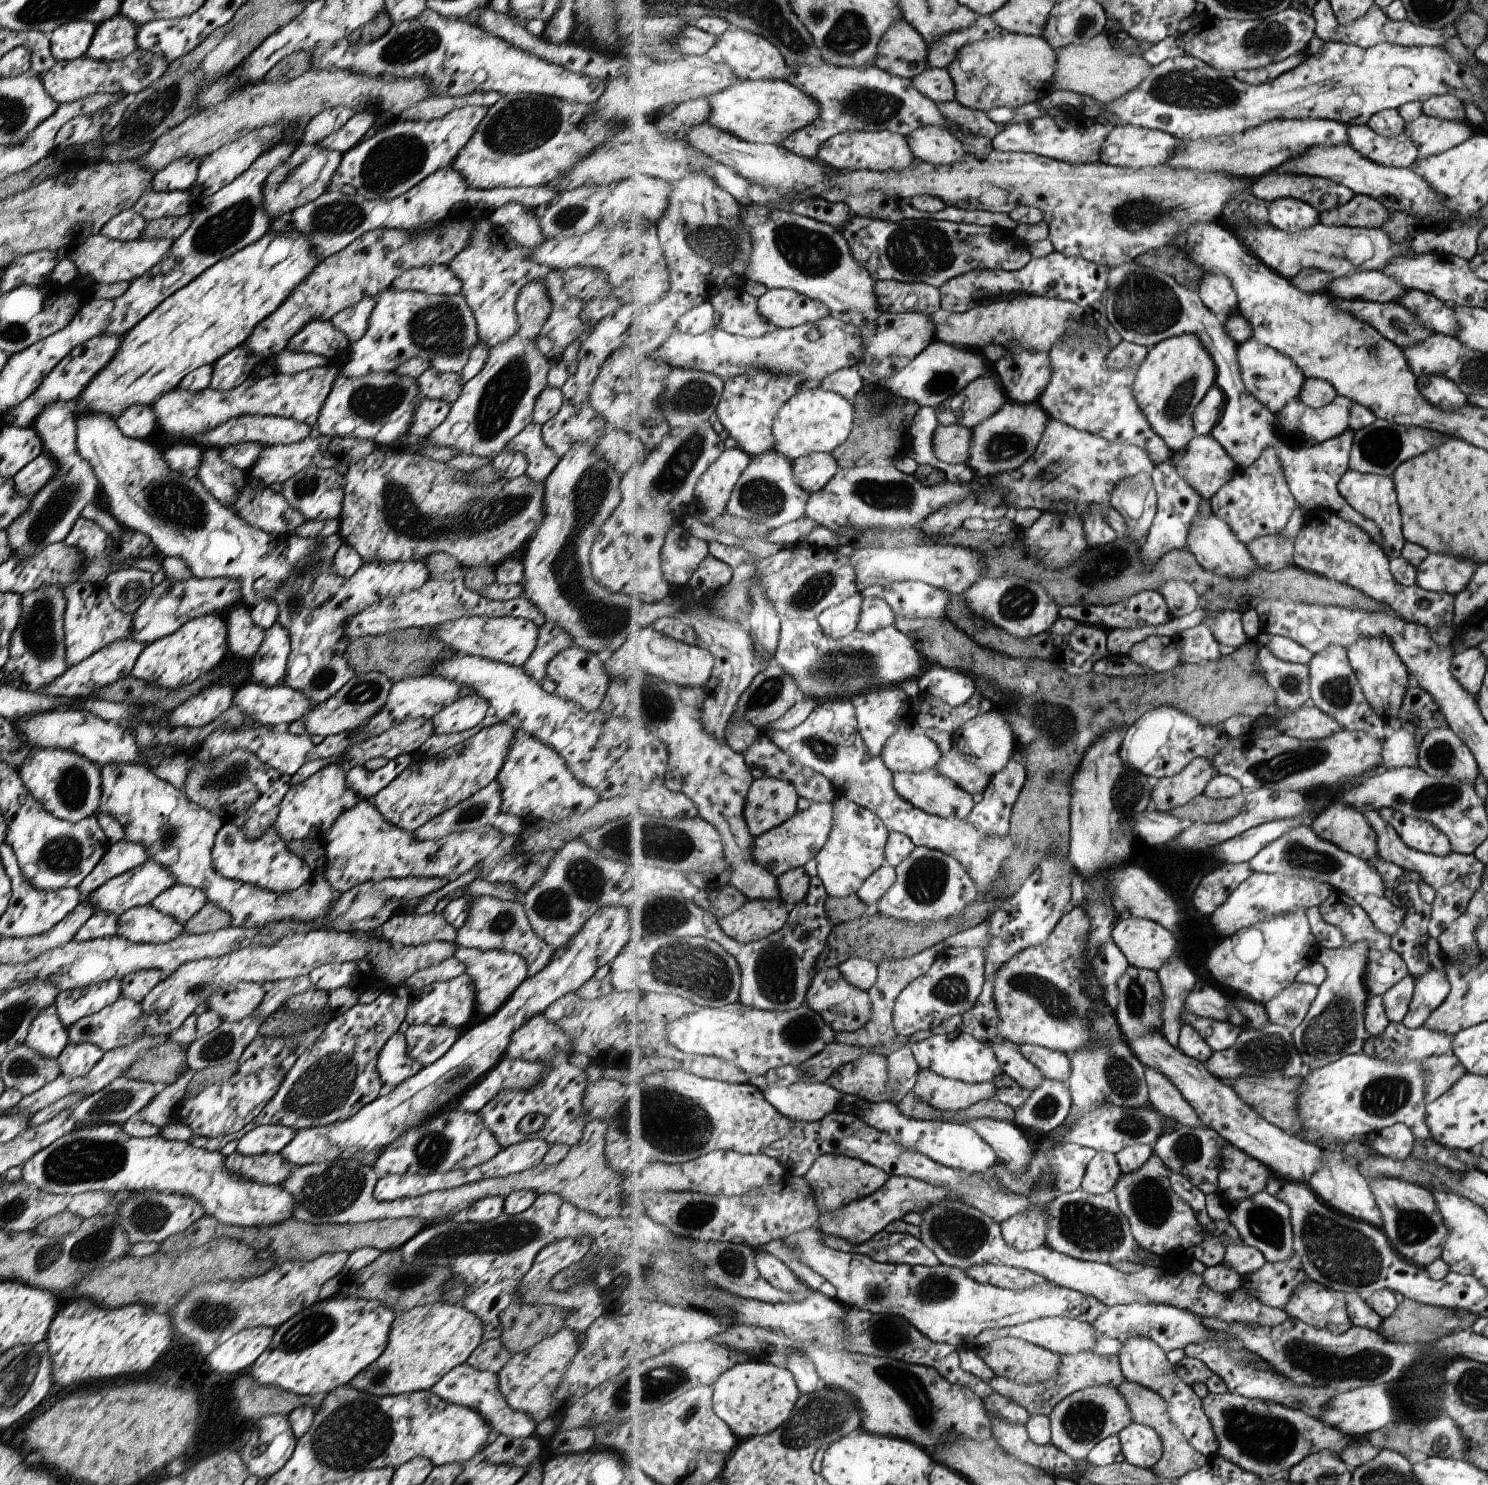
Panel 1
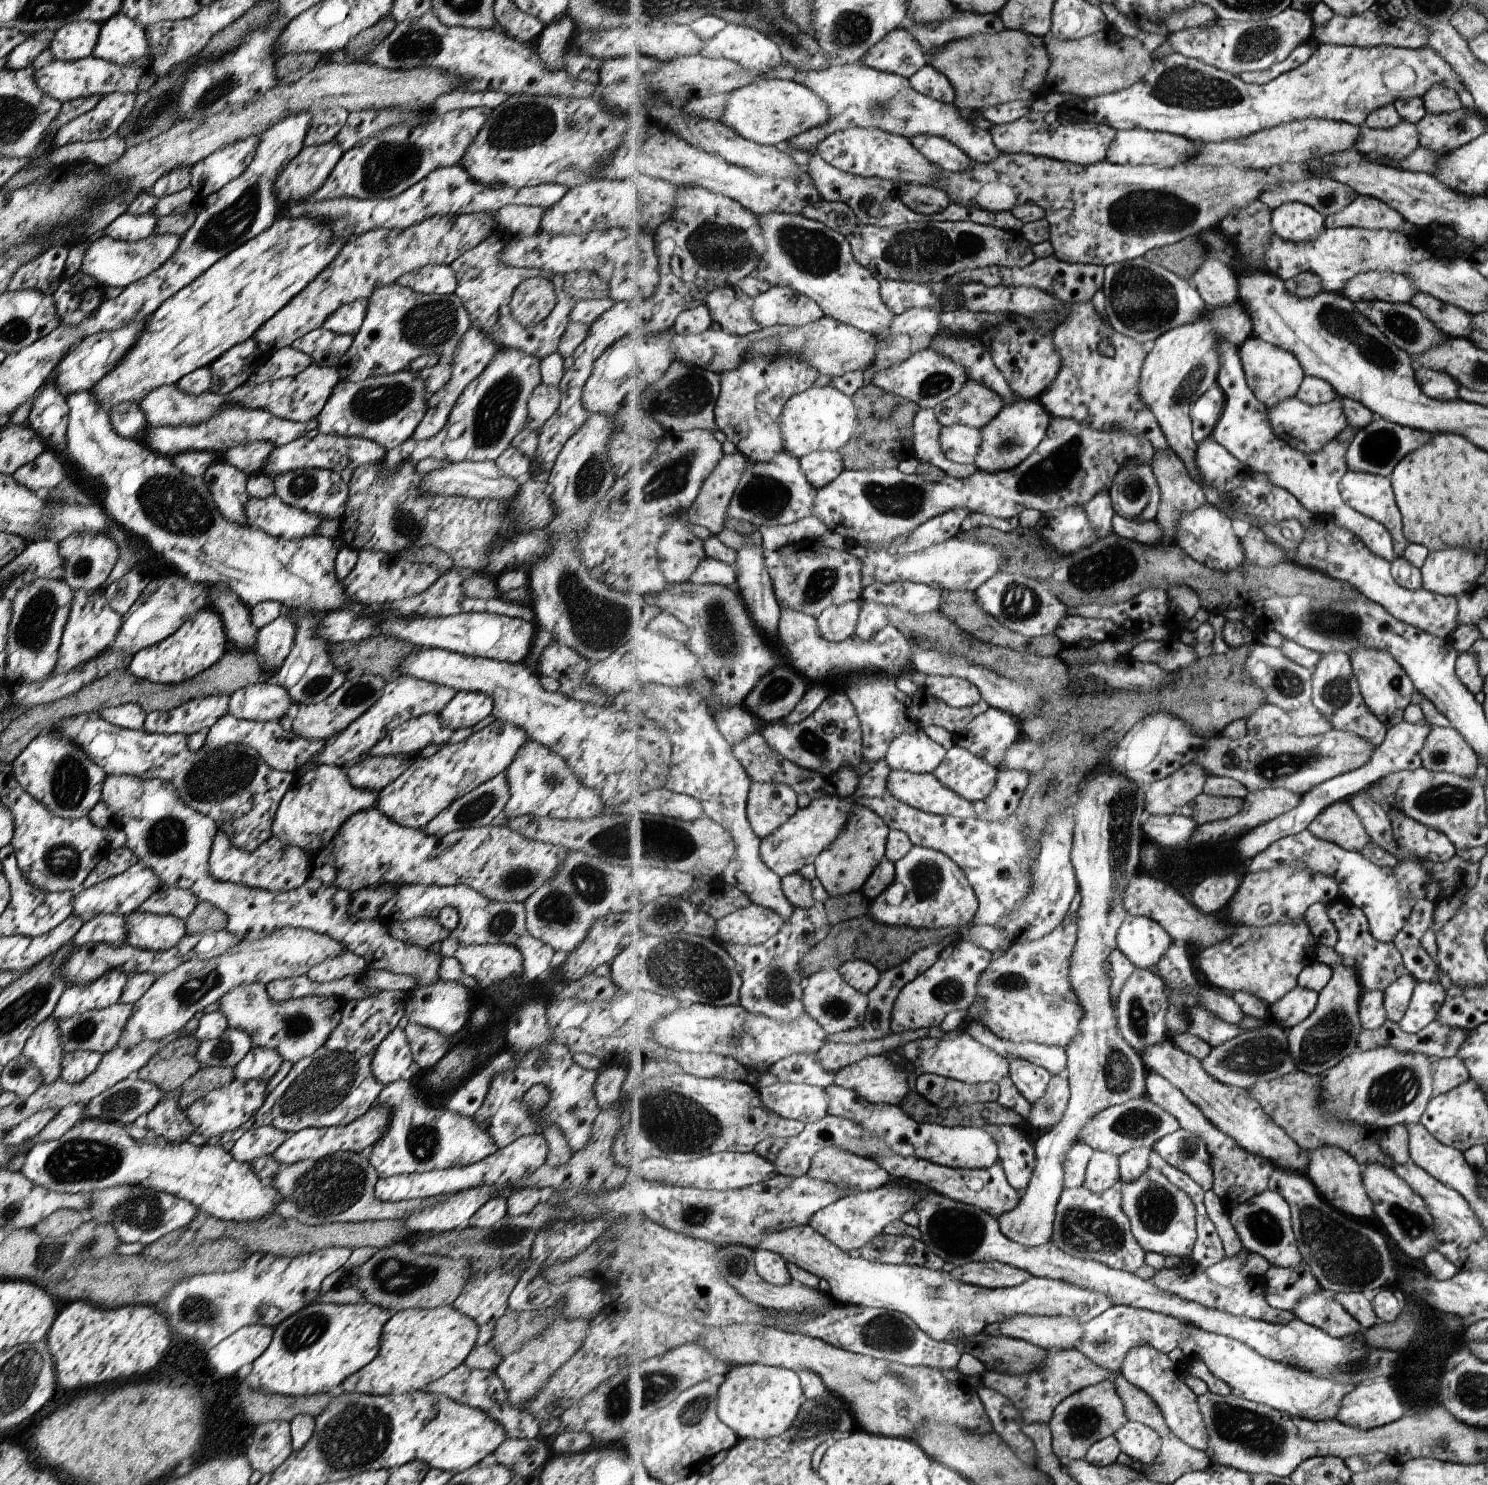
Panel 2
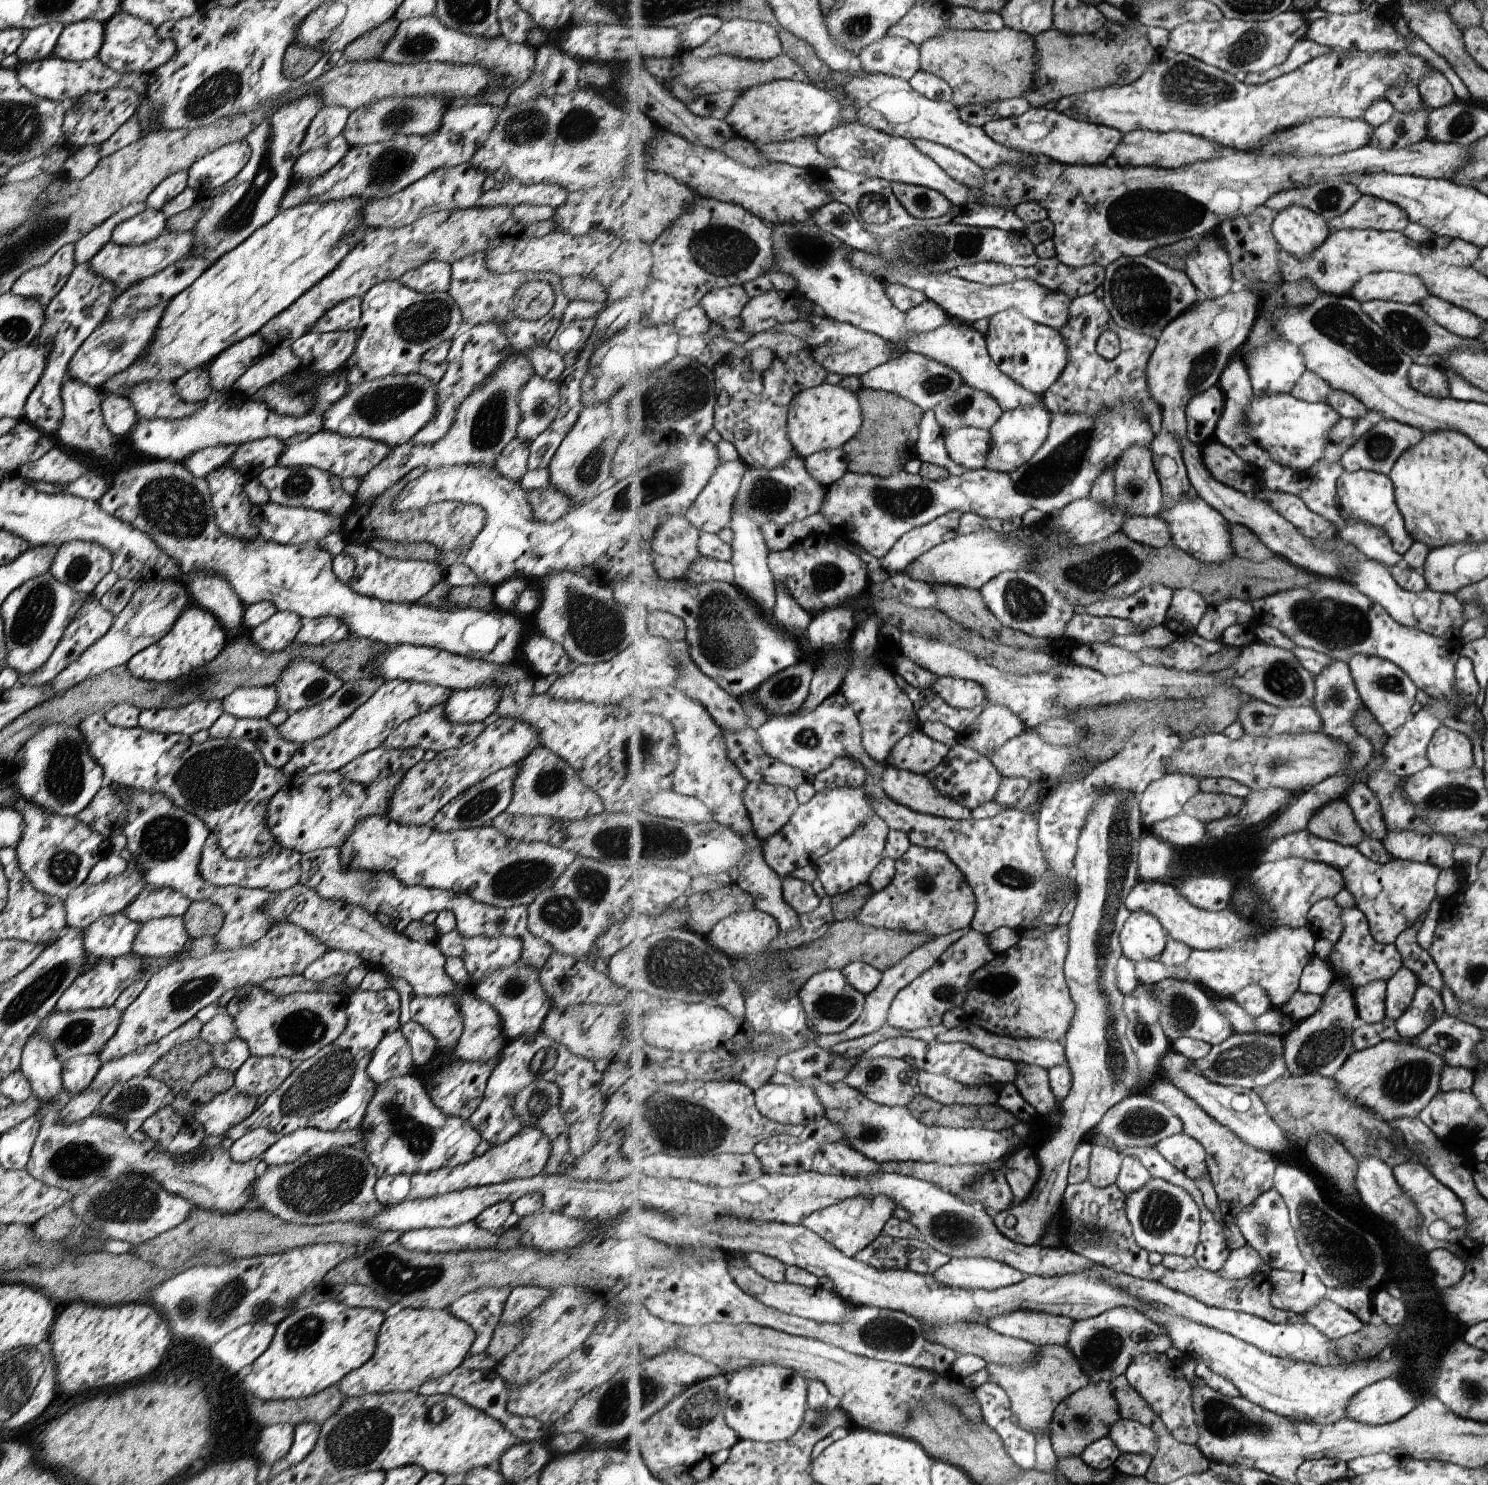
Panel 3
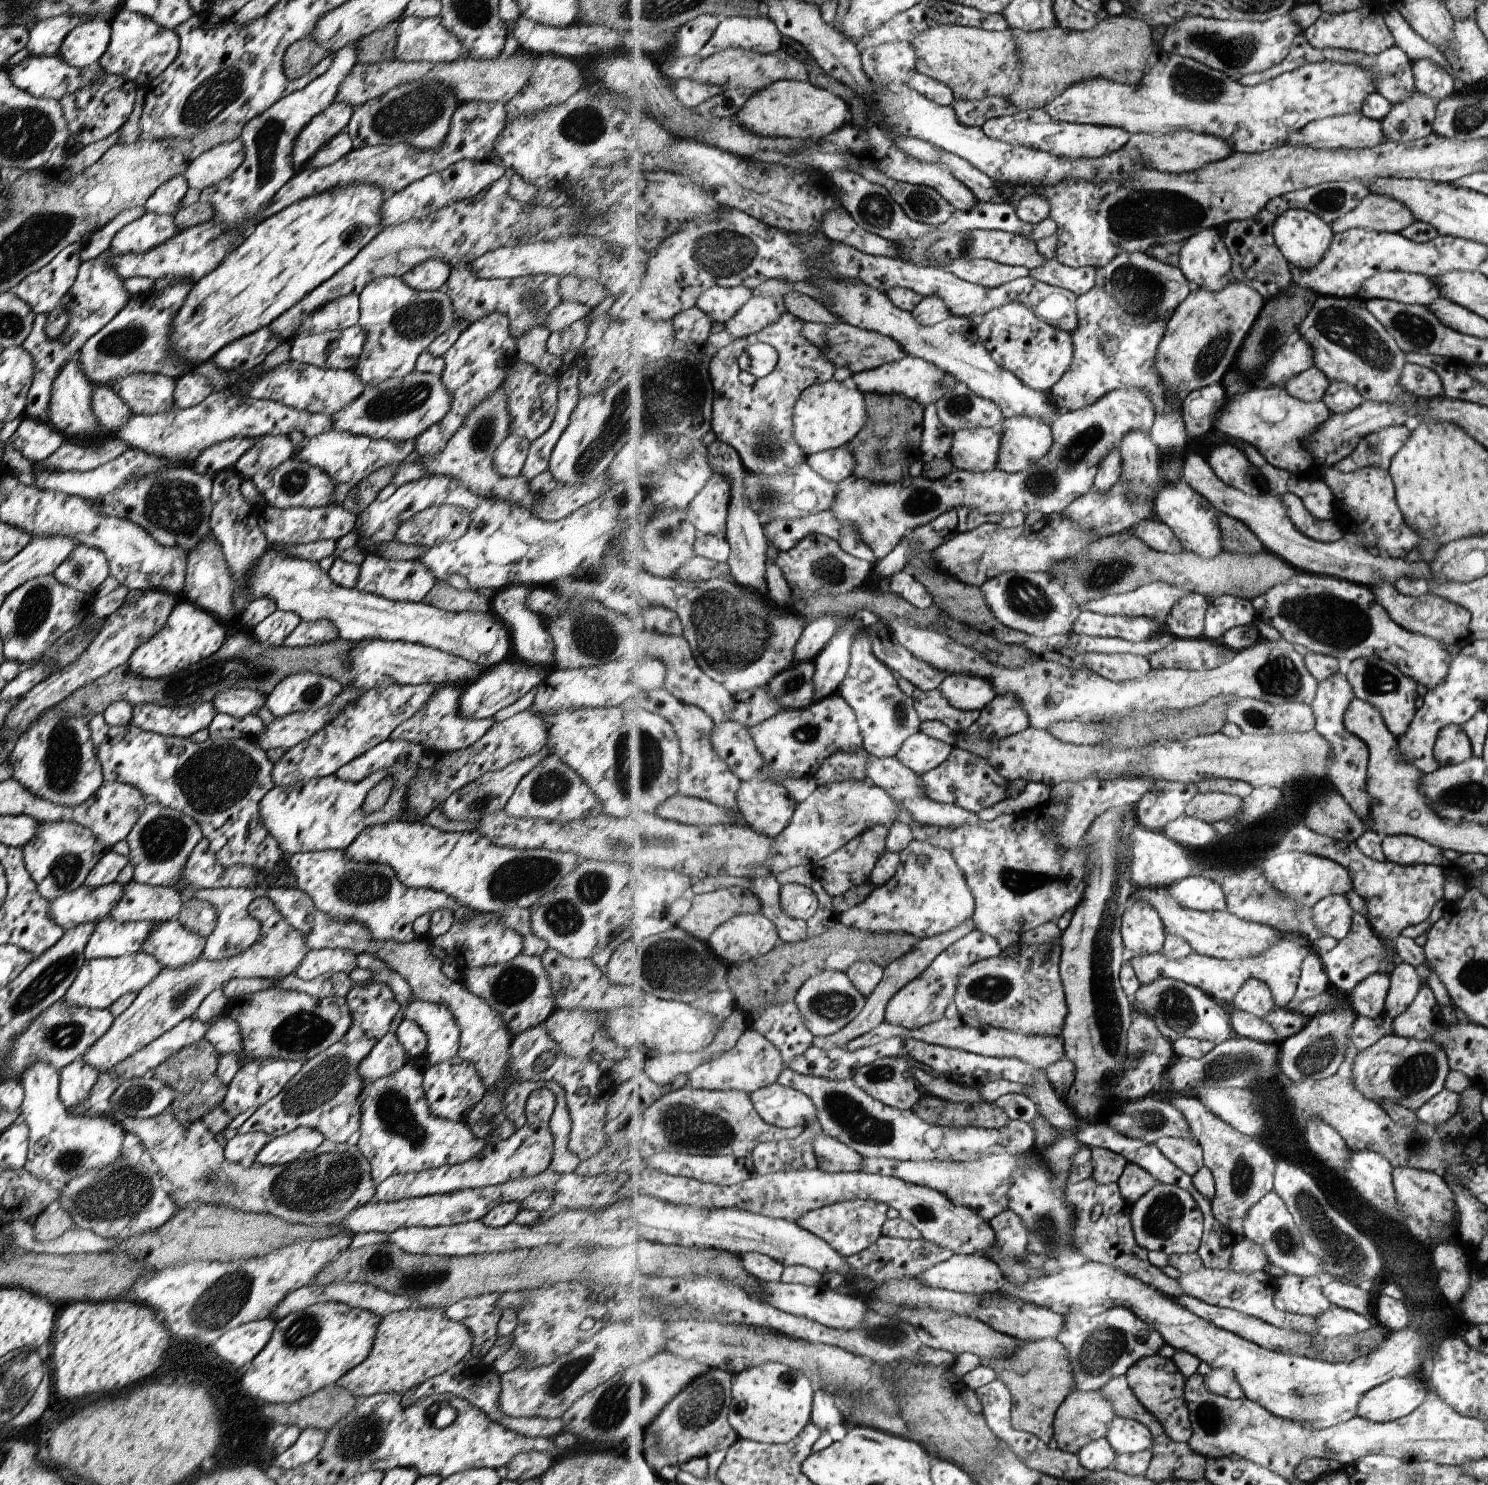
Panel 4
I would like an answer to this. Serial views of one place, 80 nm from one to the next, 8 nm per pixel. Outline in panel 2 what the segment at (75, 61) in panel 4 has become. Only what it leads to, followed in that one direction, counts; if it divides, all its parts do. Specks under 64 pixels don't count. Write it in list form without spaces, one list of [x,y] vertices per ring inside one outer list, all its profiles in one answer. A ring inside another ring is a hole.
[[[89,21],[64,24],[53,32],[48,48],[53,60],[74,61],[89,56],[97,42],[100,25]]]

